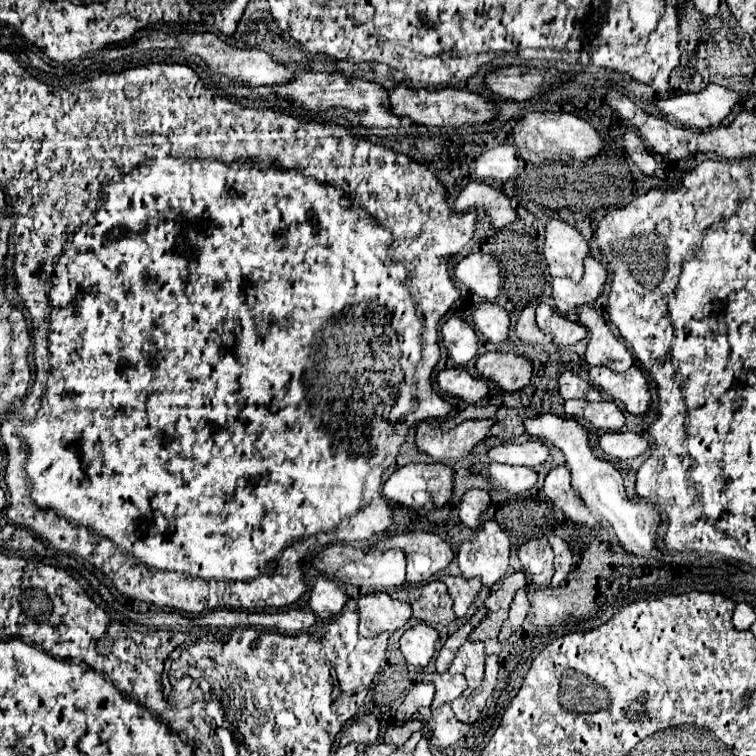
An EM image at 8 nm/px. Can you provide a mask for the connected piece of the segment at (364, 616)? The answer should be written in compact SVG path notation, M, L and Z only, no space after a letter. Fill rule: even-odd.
M373 594L359 598L359 634L379 636L381 632L395 632L411 618L407 602L393 600L389 594Z

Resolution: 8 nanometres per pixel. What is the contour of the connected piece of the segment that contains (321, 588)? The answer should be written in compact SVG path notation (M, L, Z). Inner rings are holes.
M319 576L311 590L309 606L319 618L327 620L327 618L337 616L343 610L343 606L347 604L347 600L349 600L349 596L341 584L337 584L331 578Z

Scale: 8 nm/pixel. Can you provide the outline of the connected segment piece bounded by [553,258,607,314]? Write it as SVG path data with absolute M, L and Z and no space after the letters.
M585 260L585 274L579 282L569 278L555 278L553 280L553 300L561 314L573 312L581 304L595 304L595 300L603 294L607 282L607 268L595 260Z

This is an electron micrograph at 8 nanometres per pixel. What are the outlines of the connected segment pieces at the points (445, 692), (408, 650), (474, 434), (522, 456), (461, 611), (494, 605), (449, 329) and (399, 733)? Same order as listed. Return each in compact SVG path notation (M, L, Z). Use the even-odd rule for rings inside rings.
M449 672L433 674L433 684L435 684L435 700L431 708L453 702L455 696L461 696L463 690L467 688L463 676L449 676Z
M419 622L417 626L405 630L405 634L401 636L401 652L409 664L425 668L435 654L437 640L437 630Z
M467 420L451 430L441 430L429 422L417 426L415 442L437 462L461 460L473 452L473 448L489 434L493 420Z
M529 440L523 444L501 444L489 450L493 462L511 464L511 466L541 466L549 456L549 448L541 440Z
M441 576L441 580L449 588L449 596L453 598L453 612L457 618L463 618L469 610L469 606L475 602L479 590L481 590L481 580L477 578L461 578L461 576Z
M515 572L515 574L509 574L495 592L491 592L491 596L485 600L485 606L493 612L497 610L509 610L511 602L513 602L513 596L519 588L525 588L527 584L527 578L523 572Z
M451 316L443 324L443 340L449 350L451 360L457 362L459 366L467 364L471 358L477 356L479 338L475 334L475 328L459 316Z
M409 720L401 726L391 726L385 736L383 736L383 742L389 742L389 744L395 744L395 746L401 746L405 744L405 740L409 740L409 736L417 730L423 728L423 722L421 720Z

